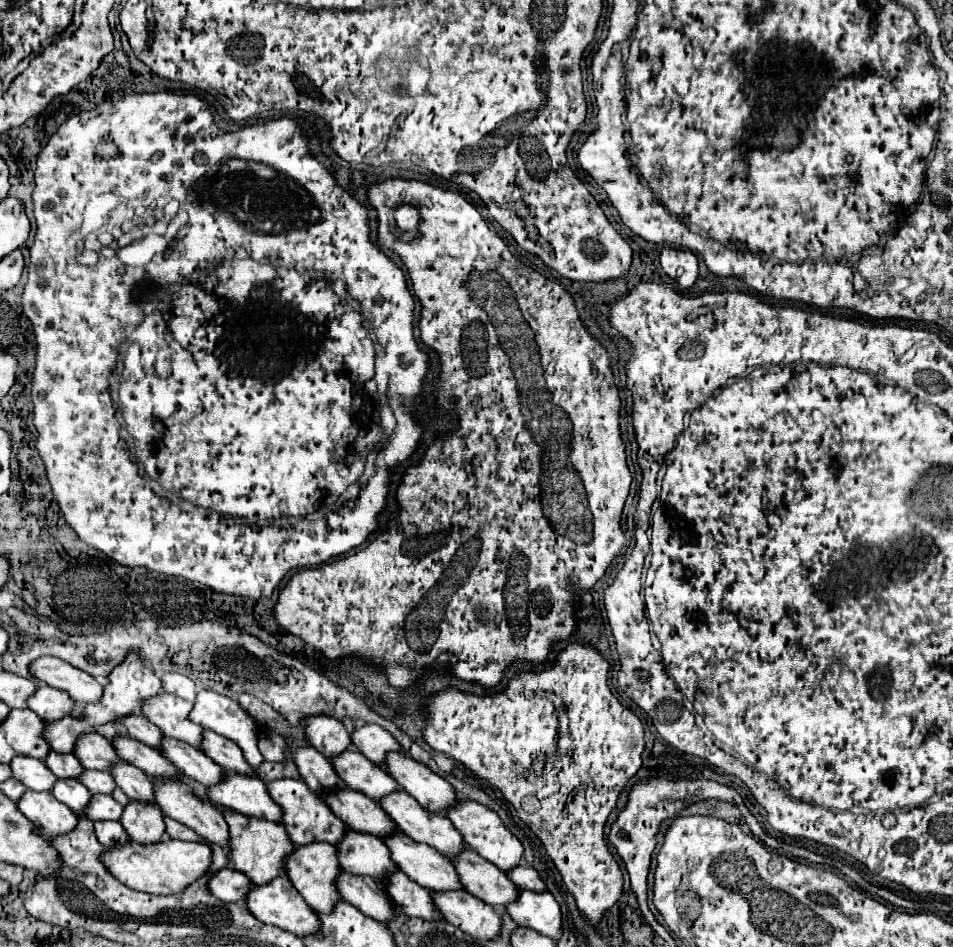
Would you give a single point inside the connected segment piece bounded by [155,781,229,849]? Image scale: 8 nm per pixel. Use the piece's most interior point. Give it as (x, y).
(178, 800)

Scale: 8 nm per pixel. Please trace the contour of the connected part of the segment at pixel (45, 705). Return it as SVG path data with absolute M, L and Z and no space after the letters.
M41 685L31 697L29 709L35 711L45 721L59 721L73 713L73 699L69 693L61 693L59 689L51 689L49 685Z

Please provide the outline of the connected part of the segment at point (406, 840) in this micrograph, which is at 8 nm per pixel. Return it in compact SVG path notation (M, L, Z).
M395 833L383 841L391 849L393 861L411 881L419 883L429 891L439 891L439 893L451 889L463 889L451 859L443 857L429 845L415 843L405 833Z

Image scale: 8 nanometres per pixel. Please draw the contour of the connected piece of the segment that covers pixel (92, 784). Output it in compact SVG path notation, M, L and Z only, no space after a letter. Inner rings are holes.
M83 771L83 777L79 777L79 781L95 795L95 793L103 793L103 795L111 795L117 789L117 783L113 779L111 773L101 773L101 771Z

